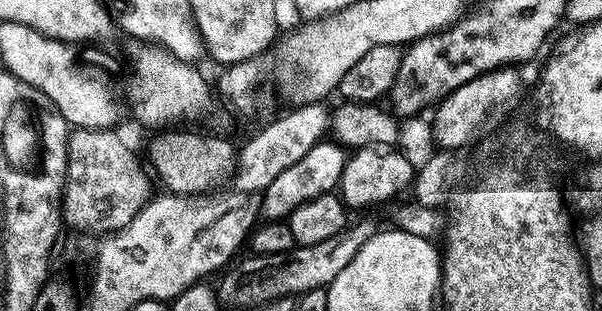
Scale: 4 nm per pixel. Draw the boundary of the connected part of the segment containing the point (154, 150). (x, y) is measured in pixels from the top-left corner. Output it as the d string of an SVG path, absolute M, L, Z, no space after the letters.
M163 130L151 140L147 156L168 193L184 198L198 197L209 184L232 171L237 159L236 145L219 136L198 136L191 130Z

